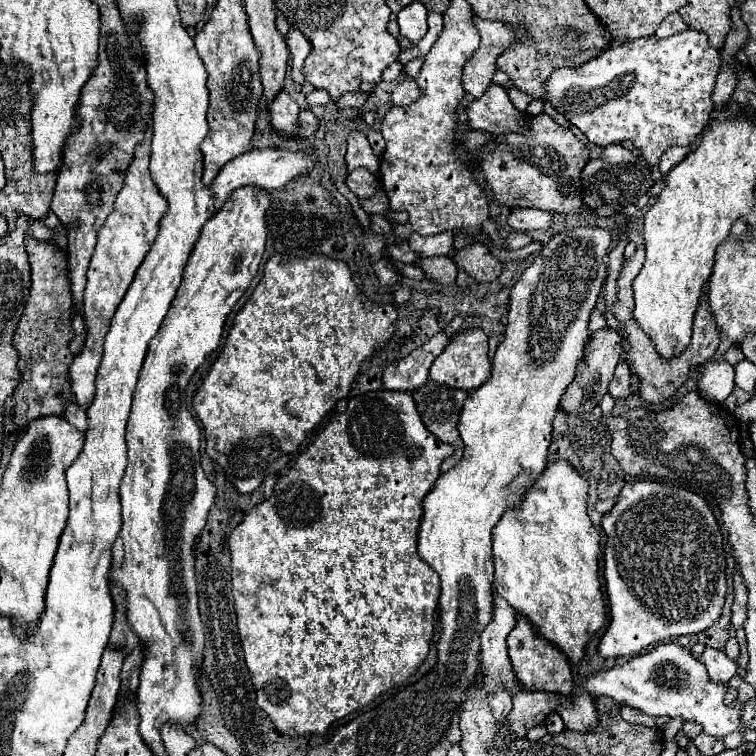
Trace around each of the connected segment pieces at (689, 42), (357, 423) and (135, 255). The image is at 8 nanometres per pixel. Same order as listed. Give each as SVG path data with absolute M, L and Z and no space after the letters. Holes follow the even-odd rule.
M686 29L678 35L660 39L656 35L642 37L638 41L626 41L622 45L610 45L606 53L594 57L578 67L562 67L556 69L544 81L546 101L562 113L574 127L578 127L586 139L598 147L608 147L612 143L632 141L638 149L642 149L644 159L650 167L658 165L660 155L674 145L692 145L692 141L702 133L708 125L708 115L712 113L712 91L716 83L716 75L720 71L722 55L718 49L710 47L706 33ZM678 107L678 119L672 119L672 113L664 113L664 109Z
M382 389L376 393L358 395L348 401L348 407L342 415L334 413L332 419L320 429L314 443L298 457L290 473L278 479L274 495L268 501L262 501L260 505L250 509L244 521L232 531L228 541L232 557L232 595L238 617L238 635L244 649L244 661L252 675L258 707L268 713L268 717L282 733L324 735L330 723L334 723L336 719L358 711L358 707L370 705L378 695L404 683L410 675L418 671L418 667L428 657L430 643L436 631L440 579L438 573L418 555L418 527L424 513L422 501L440 477L442 461L452 453L452 445L438 441L430 431L426 431L410 393L394 393Z
M148 127L144 133L142 143L136 145L134 149L134 159L126 171L126 181L120 193L116 195L116 205L110 217L106 219L104 227L98 231L98 243L88 267L88 285L84 291L84 319L88 327L88 337L82 353L74 359L70 367L70 377L72 377L72 393L76 395L76 401L80 407L88 407L94 399L94 381L96 381L96 371L102 359L102 345L104 337L108 333L110 319L120 305L126 289L130 287L130 281L134 281L134 273L138 265L142 263L142 257L150 251L150 245L154 243L154 237L158 235L158 225L162 215L168 209L166 199L154 185L150 177L150 139L152 139L152 129Z

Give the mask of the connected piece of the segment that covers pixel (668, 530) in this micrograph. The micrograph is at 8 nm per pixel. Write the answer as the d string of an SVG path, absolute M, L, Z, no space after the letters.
M632 481L624 485L618 503L602 517L602 529L608 537L604 577L612 617L598 647L602 657L634 657L676 637L702 633L718 621L728 593L724 537L704 497L658 481Z

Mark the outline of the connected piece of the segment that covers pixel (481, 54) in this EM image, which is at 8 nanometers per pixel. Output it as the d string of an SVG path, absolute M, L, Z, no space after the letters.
M474 15L474 27L480 33L480 47L472 55L472 59L464 65L462 73L462 87L474 99L482 97L492 83L496 73L496 59L508 49L510 45L526 39L524 25L512 27L504 21L486 21Z

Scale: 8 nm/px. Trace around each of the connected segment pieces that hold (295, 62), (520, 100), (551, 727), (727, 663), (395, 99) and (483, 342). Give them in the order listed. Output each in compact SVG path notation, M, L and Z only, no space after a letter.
M290 29L286 35L286 45L290 49L290 77L294 79L294 83L304 83L302 77L302 63L310 53L310 43L306 41L306 37L302 37L302 33L298 33L298 29Z
M510 87L510 89L508 89L508 95L510 95L512 103L514 103L520 111L526 111L526 107L534 101L532 95L528 95L528 93L524 93L524 91L518 91L516 87Z
M548 713L546 719L544 719L544 725L548 729L548 733L560 733L564 729L564 723L562 723L562 717L558 713Z
M706 647L704 653L700 655L700 661L704 663L704 667L708 671L708 677L716 683L726 683L734 675L738 675L738 663L730 661L724 651Z
M408 79L408 81L402 81L396 85L396 89L392 91L392 105L396 107L406 107L414 101L418 101L418 97L422 95L418 83L414 79Z
M468 329L456 337L452 337L448 349L434 359L434 365L430 367L430 379L436 383L444 383L448 387L474 391L490 379L490 371L492 371L492 363L488 357L486 333L482 329Z

